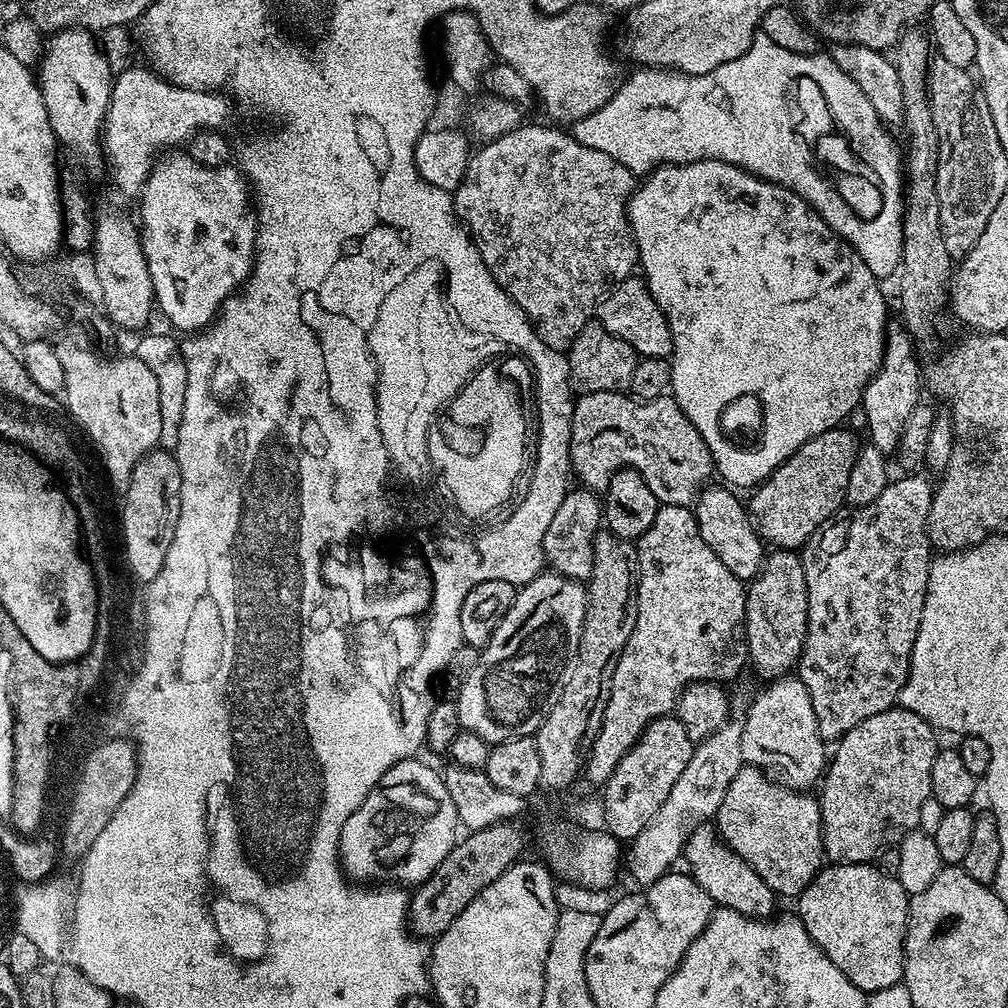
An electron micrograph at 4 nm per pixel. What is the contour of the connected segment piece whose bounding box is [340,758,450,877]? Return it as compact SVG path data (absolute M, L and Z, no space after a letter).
M420 758L399 760L366 794L366 802L346 818L340 835L340 862L349 877L376 864L400 864L400 836L412 836L412 824L436 824L436 796L450 796L444 777Z

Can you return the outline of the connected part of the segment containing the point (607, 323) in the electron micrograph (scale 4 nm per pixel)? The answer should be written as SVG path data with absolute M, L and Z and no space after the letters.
M639 275L627 276L608 295L601 296L594 316L602 327L610 330L610 334L622 338L622 342L631 346L637 357L653 356L660 359L671 357L672 335L668 319L662 314L658 302L654 302L647 284Z

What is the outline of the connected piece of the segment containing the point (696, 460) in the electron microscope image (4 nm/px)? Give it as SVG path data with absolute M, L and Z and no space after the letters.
M586 392L575 397L570 426L570 468L581 485L590 492L603 493L610 478L619 468L633 468L646 478L646 486L654 490L654 498L661 504L695 505L708 480L714 476L712 455L694 422L678 406L671 395L656 400L639 400L624 392Z

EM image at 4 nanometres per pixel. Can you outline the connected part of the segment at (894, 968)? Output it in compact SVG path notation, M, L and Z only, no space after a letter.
M834 864L821 867L816 876L798 897L798 915L806 926L810 938L858 986L869 994L901 983L904 979L904 935L908 929L909 895L902 890L895 875L886 873L879 866L866 864Z

